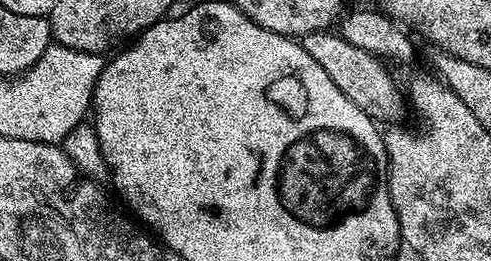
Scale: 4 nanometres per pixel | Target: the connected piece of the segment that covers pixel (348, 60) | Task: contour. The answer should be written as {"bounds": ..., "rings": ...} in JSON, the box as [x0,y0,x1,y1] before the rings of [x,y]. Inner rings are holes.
{"bounds":[301,32,405,124],"rings":[[[313,32],[305,35],[301,41],[305,52],[309,52],[309,56],[313,56],[317,64],[321,64],[321,69],[329,75],[329,80],[333,80],[333,84],[337,84],[337,88],[341,88],[341,92],[345,92],[345,96],[349,96],[349,100],[353,100],[353,104],[361,108],[361,112],[365,112],[379,124],[395,124],[402,119],[399,117],[403,114],[403,106],[405,110],[404,91],[403,94],[399,91],[398,84],[379,58],[349,44],[339,32]]]}

